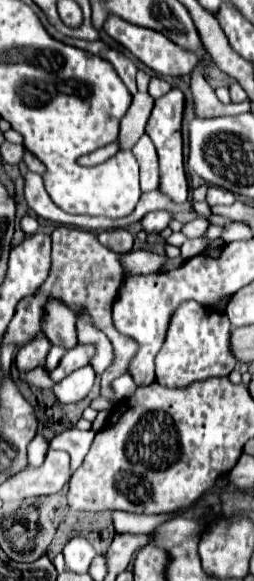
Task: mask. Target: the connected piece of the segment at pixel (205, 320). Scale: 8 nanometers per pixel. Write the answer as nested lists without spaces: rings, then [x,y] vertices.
[[[183,301],[171,317],[165,343],[155,357],[155,381],[169,389],[183,389],[195,381],[205,381],[211,377],[227,377],[237,365],[229,347],[231,323],[225,313],[199,305],[197,301]]]

